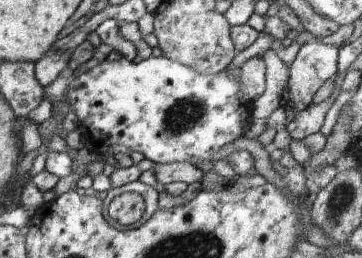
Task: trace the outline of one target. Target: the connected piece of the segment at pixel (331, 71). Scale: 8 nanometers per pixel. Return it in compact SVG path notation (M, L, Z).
M313 38L304 43L290 65L289 105L296 112L304 110L319 87L338 73L340 47Z

